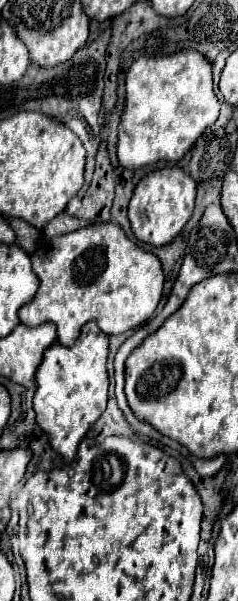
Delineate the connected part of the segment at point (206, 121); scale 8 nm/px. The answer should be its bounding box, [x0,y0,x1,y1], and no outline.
[117,50,219,168]

